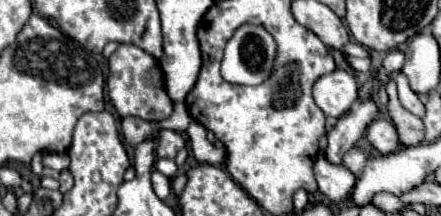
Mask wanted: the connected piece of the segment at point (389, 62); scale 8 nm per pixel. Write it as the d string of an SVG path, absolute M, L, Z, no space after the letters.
M395 49L395 51L391 51L391 53L385 55L385 59L383 59L383 67L385 67L387 73L399 73L401 67L403 67L403 61L405 61L403 53Z

